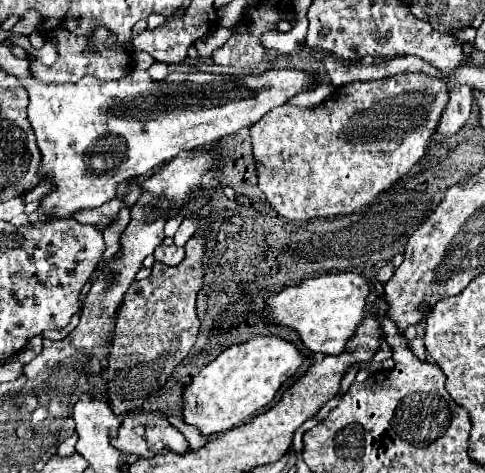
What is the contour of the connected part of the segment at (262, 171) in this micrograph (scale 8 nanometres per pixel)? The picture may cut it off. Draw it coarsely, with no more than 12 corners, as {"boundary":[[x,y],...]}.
{"boundary":[[416,72],[250,130],[288,220],[358,212],[426,154],[448,102]]}

